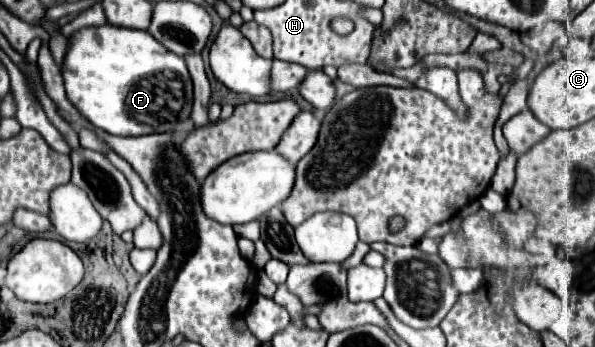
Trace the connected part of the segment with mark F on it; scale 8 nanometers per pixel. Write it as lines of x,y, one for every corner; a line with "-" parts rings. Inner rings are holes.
91,26
73,34
63,68
65,90
73,106
97,128
115,136
143,136
175,130
177,122
191,116
193,82
181,56
165,50
147,30
125,30
119,26

